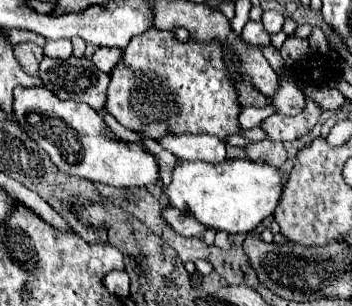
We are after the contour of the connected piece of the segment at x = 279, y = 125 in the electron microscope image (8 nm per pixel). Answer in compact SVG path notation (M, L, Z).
M305 95L305 107L297 117L271 115L261 123L261 129L267 133L269 141L295 141L307 135L319 121L323 109L309 95Z

